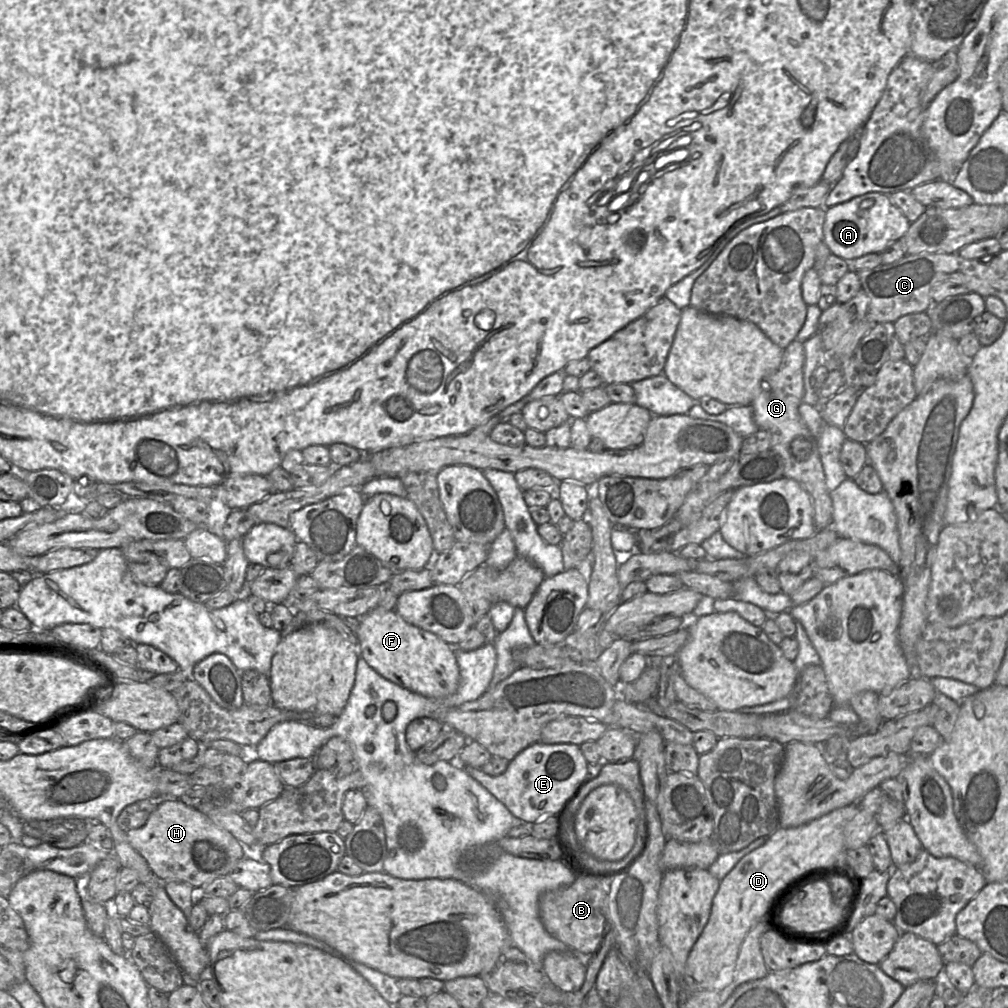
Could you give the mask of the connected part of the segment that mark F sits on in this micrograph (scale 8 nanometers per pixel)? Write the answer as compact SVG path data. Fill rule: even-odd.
M380 606L359 618L360 657L381 676L414 693L441 698L456 692L460 674L455 647L437 635L406 622L395 610Z

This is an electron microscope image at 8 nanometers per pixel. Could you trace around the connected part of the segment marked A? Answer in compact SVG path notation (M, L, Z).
M869 192L826 208L825 214L823 242L834 255L846 261L868 253L881 253L892 242L902 238L911 224L889 197L880 192Z

